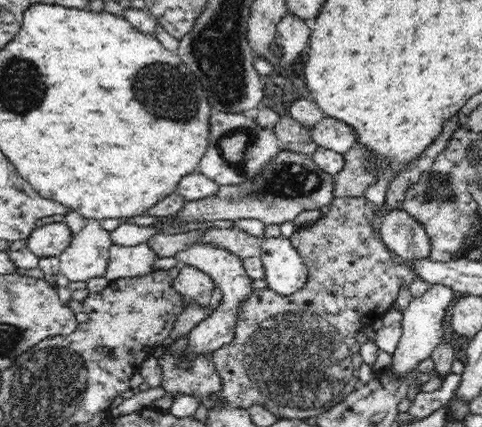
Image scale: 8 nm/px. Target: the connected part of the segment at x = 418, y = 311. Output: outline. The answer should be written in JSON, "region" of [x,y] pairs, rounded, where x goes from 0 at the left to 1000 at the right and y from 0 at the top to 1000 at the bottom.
{"region":[[[898,665],[880,691],[849,710],[836,731],[832,794],[828,794],[828,806],[813,834],[813,852],[807,859],[807,871],[820,885],[840,885],[849,871],[863,864],[867,850],[890,838],[902,813],[917,803],[923,733],[927,733],[927,719],[932,721],[936,714],[944,689],[936,672]]]}

